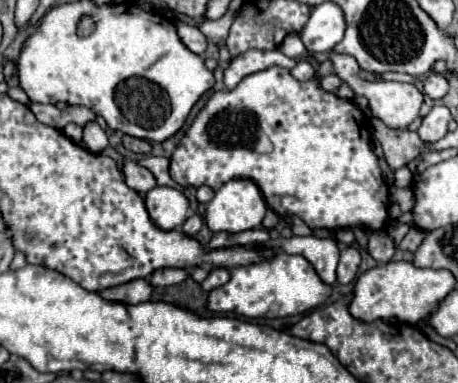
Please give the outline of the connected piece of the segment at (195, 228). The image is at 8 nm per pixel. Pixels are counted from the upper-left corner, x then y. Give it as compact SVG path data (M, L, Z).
M193 214L185 220L185 224L181 226L181 232L187 234L187 236L195 236L201 230L201 226L203 226L203 220L197 214Z

